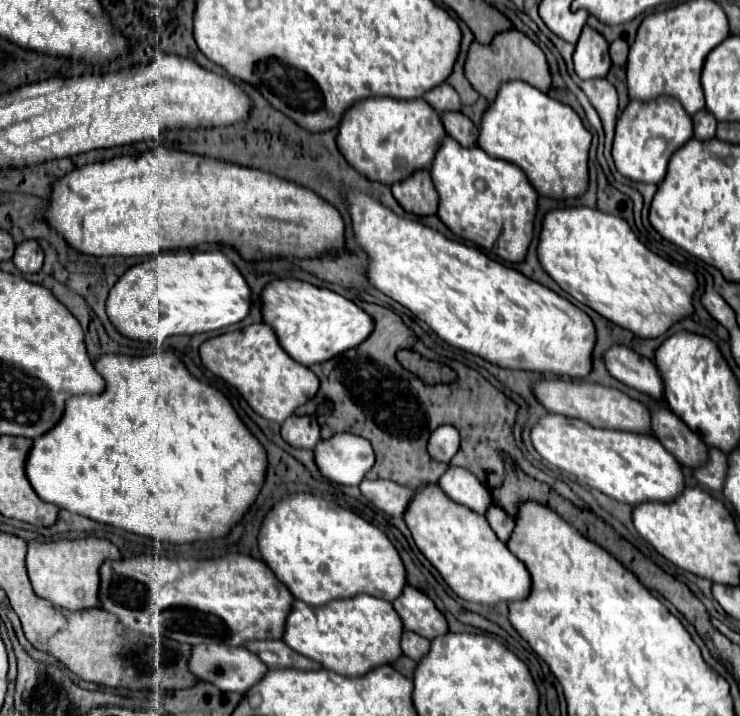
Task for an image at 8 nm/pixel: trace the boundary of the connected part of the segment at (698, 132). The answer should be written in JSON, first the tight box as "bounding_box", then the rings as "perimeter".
{"bounding_box":[693,108,717,140],"perimeter":[[[705,108],[699,110],[695,116],[693,116],[693,130],[695,130],[695,136],[697,140],[709,140],[715,136],[715,126],[717,126],[717,120],[711,116],[711,112],[707,112]]]}

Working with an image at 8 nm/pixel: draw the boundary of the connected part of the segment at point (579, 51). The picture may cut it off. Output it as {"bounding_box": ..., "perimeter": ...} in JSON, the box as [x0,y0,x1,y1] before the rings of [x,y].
{"bounding_box":[573,26,611,80],"perimeter":[[[585,26],[581,32],[581,38],[575,46],[575,54],[573,54],[573,64],[575,64],[575,72],[581,80],[591,80],[591,78],[605,78],[605,74],[611,68],[611,60],[609,60],[609,44],[605,42],[605,38]]]}

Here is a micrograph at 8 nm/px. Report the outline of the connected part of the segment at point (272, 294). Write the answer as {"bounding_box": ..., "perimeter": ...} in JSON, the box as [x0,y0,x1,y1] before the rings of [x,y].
{"bounding_box":[261,280,373,366],"perimeter":[[[273,280],[261,294],[263,300],[263,320],[273,328],[283,350],[303,366],[313,366],[327,362],[349,348],[357,348],[373,332],[373,320],[351,300],[331,292],[327,288],[317,288],[301,280]]]}

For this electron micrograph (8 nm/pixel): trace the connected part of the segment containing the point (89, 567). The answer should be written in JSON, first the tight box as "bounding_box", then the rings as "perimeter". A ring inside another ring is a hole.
{"bounding_box":[27,538,121,610],"perimeter":[[[77,538],[59,542],[29,542],[27,544],[27,576],[37,596],[59,604],[67,610],[97,606],[95,588],[99,588],[99,564],[105,558],[121,558],[115,544],[105,538]]]}

